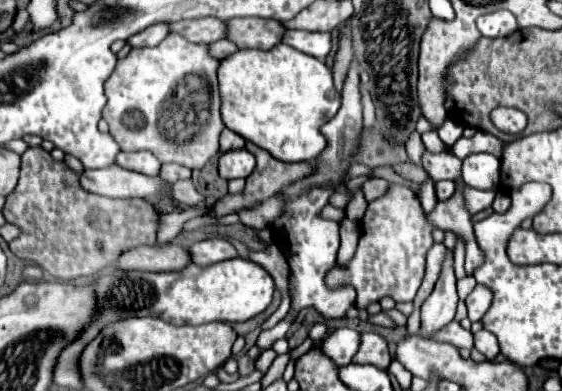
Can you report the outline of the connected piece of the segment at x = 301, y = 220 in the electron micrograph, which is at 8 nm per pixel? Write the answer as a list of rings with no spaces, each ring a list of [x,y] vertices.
[[[353,60],[343,84],[343,102],[339,112],[325,124],[323,132],[329,140],[327,152],[315,160],[315,166],[309,176],[295,180],[293,184],[285,186],[277,196],[283,198],[283,214],[271,224],[275,242],[285,246],[281,250],[291,268],[291,310],[289,314],[271,330],[263,330],[259,334],[257,346],[267,350],[275,340],[285,338],[293,320],[297,318],[299,310],[315,308],[323,318],[343,318],[347,308],[355,304],[355,288],[343,284],[339,288],[331,288],[327,284],[329,270],[337,264],[337,250],[339,250],[339,224],[321,218],[321,210],[329,204],[329,198],[335,194],[337,186],[345,186],[349,182],[349,170],[355,164],[355,156],[361,148],[361,130],[363,128],[363,104],[361,104],[361,88],[359,88],[359,62]]]

